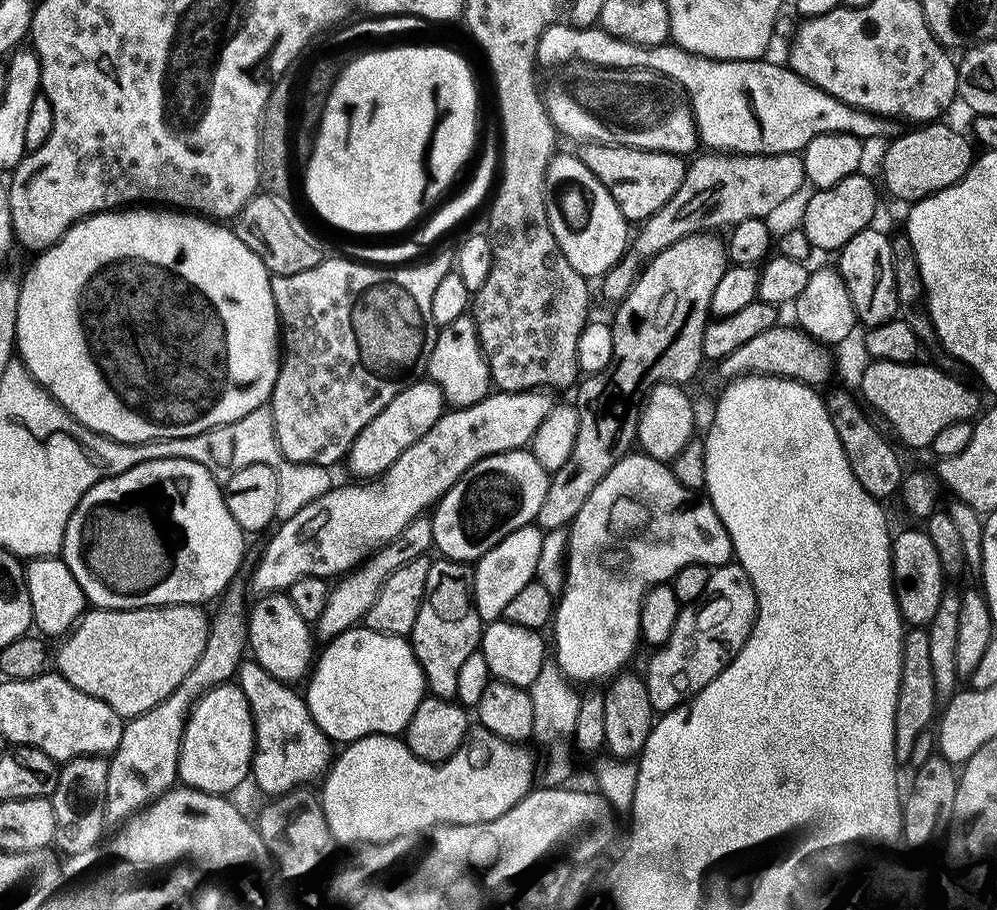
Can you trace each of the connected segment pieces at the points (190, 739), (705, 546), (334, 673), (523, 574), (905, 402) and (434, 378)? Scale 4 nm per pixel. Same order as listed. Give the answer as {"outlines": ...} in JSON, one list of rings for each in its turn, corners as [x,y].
{"outlines":[[[[229,682],[211,688],[192,705],[188,721],[184,723],[184,737],[177,760],[179,783],[215,796],[232,794],[244,779],[249,779],[255,745],[254,722],[240,685]]],[[[643,454],[622,457],[594,486],[590,498],[567,529],[567,559],[564,566],[564,589],[556,601],[550,633],[556,643],[554,663],[569,681],[580,686],[607,682],[629,667],[628,659],[636,652],[640,639],[640,611],[646,594],[655,584],[666,584],[682,566],[707,564],[719,568],[733,559],[732,543],[722,518],[703,495],[680,484],[665,461]]],[[[357,626],[346,630],[342,634],[331,637],[325,644],[328,645],[325,646],[324,653],[321,656],[319,653],[318,659],[315,661],[314,667],[311,669],[310,675],[306,680],[306,685],[308,684],[308,692],[306,691],[308,709],[314,718],[314,722],[318,722],[318,726],[324,731],[325,736],[333,742],[351,742],[363,736],[400,736],[406,725],[410,722],[414,710],[418,710],[418,702],[426,695],[424,671],[422,666],[418,666],[418,658],[414,654],[411,643],[402,636],[387,636],[386,634],[372,632],[366,627]]],[[[527,524],[519,527],[498,542],[493,550],[488,550],[475,561],[472,577],[472,599],[478,610],[481,623],[492,623],[501,619],[507,603],[522,590],[523,586],[535,579],[540,551],[542,551],[544,532],[539,525]]],[[[872,360],[866,366],[858,392],[863,403],[881,421],[884,419],[892,427],[891,435],[901,445],[904,443],[908,448],[927,449],[945,426],[963,420],[971,421],[981,408],[979,394],[974,389],[967,388],[957,379],[957,375],[944,371],[935,363],[920,363],[902,364]]],[[[471,314],[454,318],[454,322],[438,329],[434,350],[430,350],[426,376],[433,384],[440,387],[445,405],[452,408],[474,406],[474,402],[486,398],[493,391],[494,385],[488,369],[488,360],[480,345],[478,326]]]]}

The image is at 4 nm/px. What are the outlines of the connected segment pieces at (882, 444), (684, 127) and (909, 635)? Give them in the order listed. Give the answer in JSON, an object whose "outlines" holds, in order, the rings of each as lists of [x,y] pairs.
{"outlines":[[[[841,391],[827,393],[824,396],[824,405],[830,414],[830,422],[834,422],[838,442],[842,442],[842,450],[846,450],[846,462],[850,462],[850,470],[854,470],[854,478],[858,478],[858,486],[862,486],[866,494],[870,494],[875,500],[888,502],[892,495],[895,497],[901,491],[906,475],[906,467],[904,468],[899,454],[896,453],[897,445],[876,429],[877,421],[869,415],[865,405],[851,391]]],[[[569,62],[553,72],[556,73],[542,95],[548,116],[561,137],[569,136],[572,140],[594,144],[621,144],[651,152],[672,152],[682,157],[697,151],[698,137],[692,105],[688,103],[683,88],[670,77],[643,68],[597,68],[579,62]]],[[[912,626],[905,631],[902,646],[902,678],[898,690],[898,706],[894,714],[894,750],[896,759],[907,762],[910,749],[918,734],[929,731],[938,716],[933,669],[930,666],[928,629],[924,626]]]]}

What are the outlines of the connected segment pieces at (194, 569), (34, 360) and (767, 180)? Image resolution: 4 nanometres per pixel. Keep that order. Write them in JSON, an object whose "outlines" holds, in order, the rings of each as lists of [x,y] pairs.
{"outlines":[[[[162,458],[142,462],[117,476],[107,476],[83,496],[74,514],[70,514],[68,519],[68,525],[64,531],[62,559],[66,562],[66,566],[70,566],[70,574],[78,578],[78,586],[82,586],[84,599],[89,605],[98,608],[153,608],[167,604],[200,606],[205,603],[203,600],[212,600],[216,595],[219,597],[235,581],[232,579],[235,578],[236,571],[244,560],[244,539],[246,539],[245,531],[240,528],[238,522],[234,520],[234,515],[227,509],[223,487],[212,477],[210,470],[206,470],[206,466],[198,462],[190,462],[186,458]]],[[[113,210],[111,212],[99,212],[97,216],[88,216],[85,220],[79,220],[57,244],[51,244],[33,260],[36,261],[29,266],[28,273],[22,276],[20,280],[18,324],[16,326],[16,352],[18,353],[18,359],[20,363],[26,366],[26,370],[30,370],[32,377],[82,426],[86,426],[103,436],[109,436],[112,440],[117,440],[123,444],[145,444],[151,440],[186,438],[194,434],[202,434],[211,428],[217,428],[223,424],[240,420],[244,415],[250,414],[251,411],[267,405],[271,401],[282,355],[282,333],[278,323],[278,313],[274,306],[274,298],[272,297],[272,276],[268,271],[268,267],[258,258],[258,254],[251,252],[237,238],[235,231],[231,227],[225,226],[220,222],[213,222],[208,218],[201,218],[196,214],[185,214],[180,210]]],[[[708,150],[703,154],[705,156],[697,155],[697,160],[688,164],[682,186],[678,186],[678,194],[639,225],[640,233],[634,236],[634,252],[636,248],[638,255],[651,258],[674,246],[674,242],[683,236],[720,230],[716,228],[728,230],[746,218],[771,217],[771,212],[778,211],[806,184],[804,157],[794,152],[773,156],[737,156]]]]}

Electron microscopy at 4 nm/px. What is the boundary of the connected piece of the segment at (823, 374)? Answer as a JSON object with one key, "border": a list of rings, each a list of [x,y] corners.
{"border":[[[784,322],[777,323],[775,328],[762,330],[750,342],[738,346],[734,354],[726,354],[716,365],[716,372],[721,381],[731,382],[738,376],[777,376],[787,380],[797,380],[819,389],[834,376],[834,356],[829,345],[821,344],[819,340],[800,331],[799,327],[787,328]]]}

